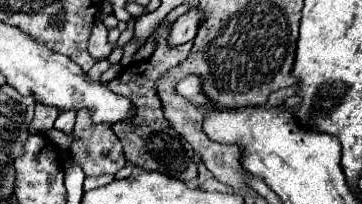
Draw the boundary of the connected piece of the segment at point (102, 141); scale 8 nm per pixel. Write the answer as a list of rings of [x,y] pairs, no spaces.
[[[88,109],[77,114],[77,122],[73,134],[79,142],[71,148],[73,158],[83,166],[87,176],[101,176],[101,174],[115,174],[125,166],[125,156],[119,138],[113,132],[113,124],[95,124]]]

